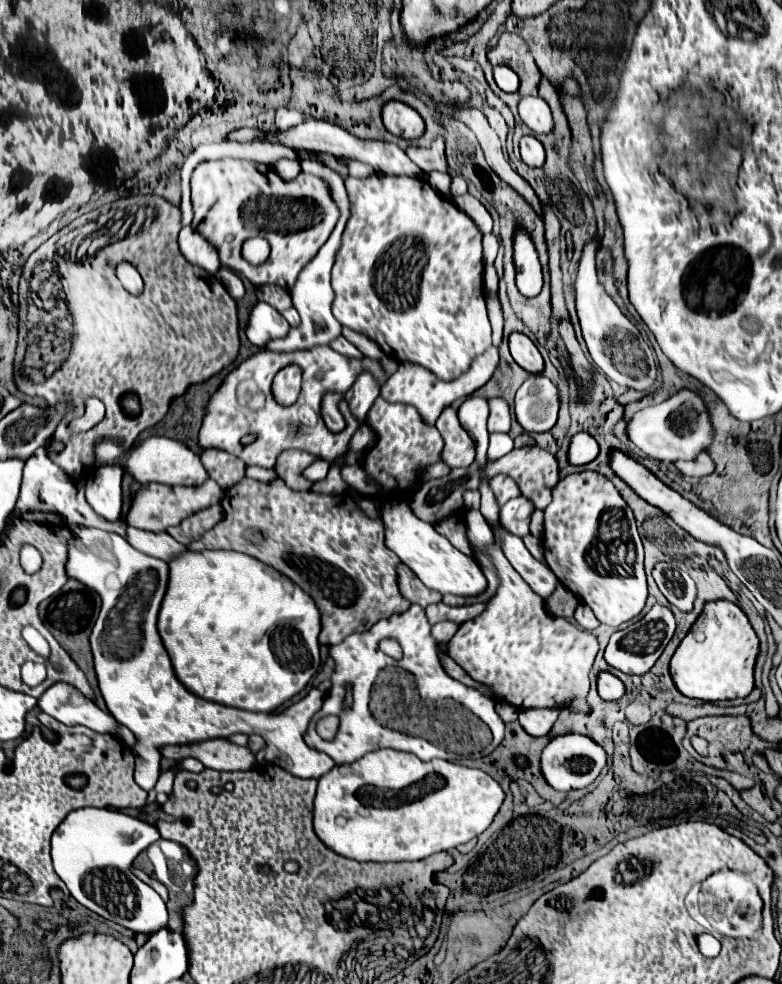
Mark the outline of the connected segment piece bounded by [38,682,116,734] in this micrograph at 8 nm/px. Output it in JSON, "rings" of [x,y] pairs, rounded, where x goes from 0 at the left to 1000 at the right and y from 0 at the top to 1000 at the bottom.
{"rings":[[[69,695],[64,697],[51,709],[49,717],[61,728],[72,730],[84,738],[110,738],[123,744],[148,746],[148,732],[128,722],[120,713],[105,707],[95,697],[87,695]]]}

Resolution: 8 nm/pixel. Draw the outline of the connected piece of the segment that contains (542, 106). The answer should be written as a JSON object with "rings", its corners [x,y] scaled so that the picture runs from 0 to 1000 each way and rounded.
{"rings":[[[670,98],[662,106],[662,116],[668,124],[683,134],[703,134],[706,132],[706,116],[701,106],[691,98]]]}

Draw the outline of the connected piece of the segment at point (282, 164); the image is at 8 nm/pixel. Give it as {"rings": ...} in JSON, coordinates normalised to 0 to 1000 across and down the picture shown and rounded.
{"rings":[[[361,161],[355,163],[355,167],[350,167],[350,173],[355,175],[355,179],[361,179],[363,183],[373,183],[384,177],[384,165],[376,161],[376,163],[368,163],[368,161]]]}

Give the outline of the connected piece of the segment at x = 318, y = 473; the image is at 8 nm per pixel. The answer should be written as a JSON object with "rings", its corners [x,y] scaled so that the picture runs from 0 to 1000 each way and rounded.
{"rings":[[[404,467],[404,470],[399,470],[399,472],[389,478],[389,484],[391,484],[394,488],[399,488],[399,490],[407,490],[407,488],[417,486],[419,476],[422,476],[419,470],[414,470],[414,467]]]}

